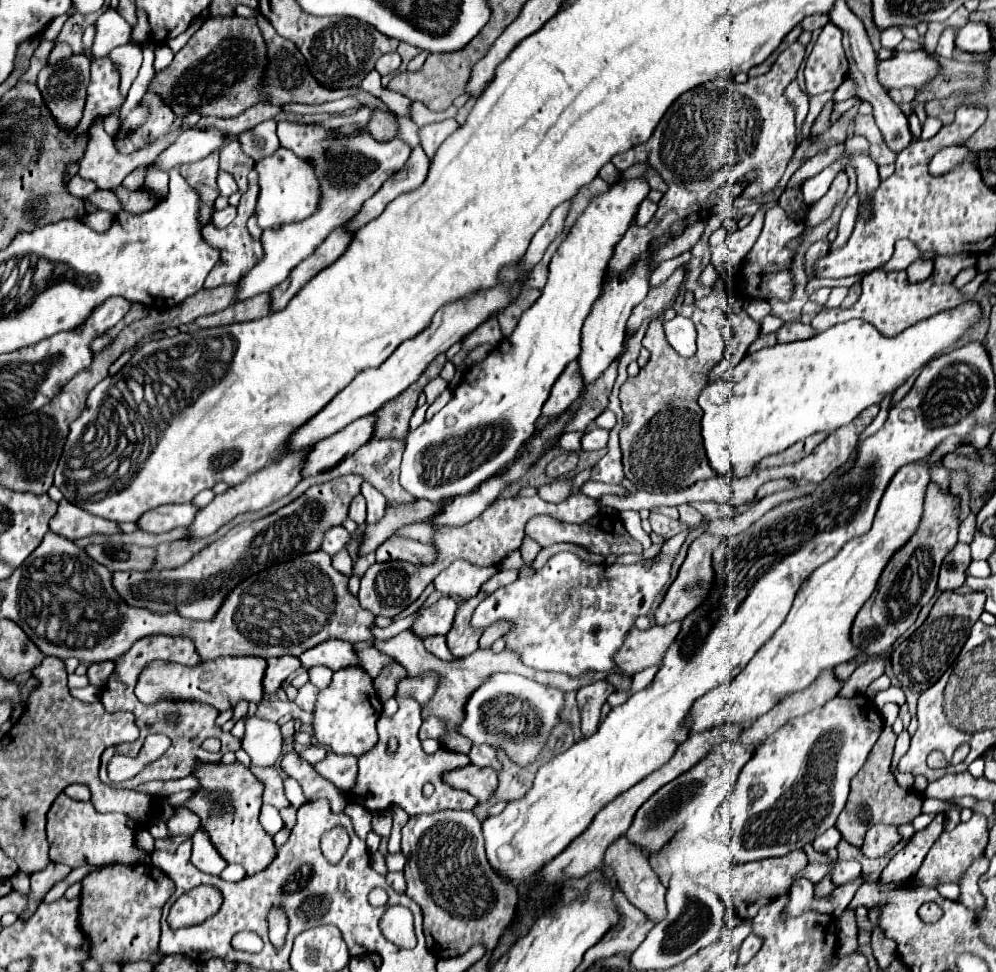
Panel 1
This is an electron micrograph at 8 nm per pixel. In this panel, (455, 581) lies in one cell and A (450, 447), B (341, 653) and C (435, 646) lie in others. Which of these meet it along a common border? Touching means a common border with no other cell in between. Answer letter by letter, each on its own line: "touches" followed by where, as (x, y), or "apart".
A: apart
B: apart
C: apart

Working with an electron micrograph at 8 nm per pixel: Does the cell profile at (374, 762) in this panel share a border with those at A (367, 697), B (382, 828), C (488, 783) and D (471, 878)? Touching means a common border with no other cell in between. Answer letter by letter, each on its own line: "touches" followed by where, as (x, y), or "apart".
A: touches (377, 737)
B: touches (380, 809)
C: touches (457, 788)
D: touches (439, 810)

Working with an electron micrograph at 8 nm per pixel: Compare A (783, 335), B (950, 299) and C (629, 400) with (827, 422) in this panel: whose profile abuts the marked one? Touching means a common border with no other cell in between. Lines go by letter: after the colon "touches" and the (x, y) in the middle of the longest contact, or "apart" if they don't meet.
A: touches (798, 339)
B: touches (880, 331)
C: touches (700, 431)

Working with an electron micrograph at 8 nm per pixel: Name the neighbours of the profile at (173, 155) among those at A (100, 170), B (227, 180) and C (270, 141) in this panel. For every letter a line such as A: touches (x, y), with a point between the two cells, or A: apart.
A: touches (167, 146)
B: apart
C: apart

